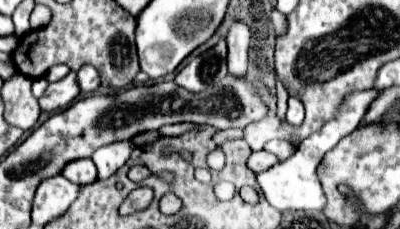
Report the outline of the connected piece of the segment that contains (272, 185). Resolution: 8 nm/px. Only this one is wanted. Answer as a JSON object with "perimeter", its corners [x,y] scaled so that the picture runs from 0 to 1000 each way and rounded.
{"perimeter":[[[938,384],[918,393],[918,402],[878,402],[883,419],[873,419],[863,437],[863,454],[858,454],[843,524],[828,524],[808,568],[798,568],[798,576],[778,585],[773,603],[763,603],[728,690],[698,707],[688,725],[678,725],[673,742],[658,742],[658,751],[638,760],[658,865],[683,908],[693,908],[698,926],[713,926],[713,917],[798,917],[803,926],[808,917],[808,900],[813,900],[813,847],[808,847],[803,795],[798,795],[798,777],[788,760],[793,716],[803,707],[803,690],[813,681],[818,655],[828,655],[858,594],[878,585],[883,559],[893,559],[893,541],[908,524],[913,489],[923,480],[923,454],[943,428],[943,402],[948,393],[938,393]]]}

